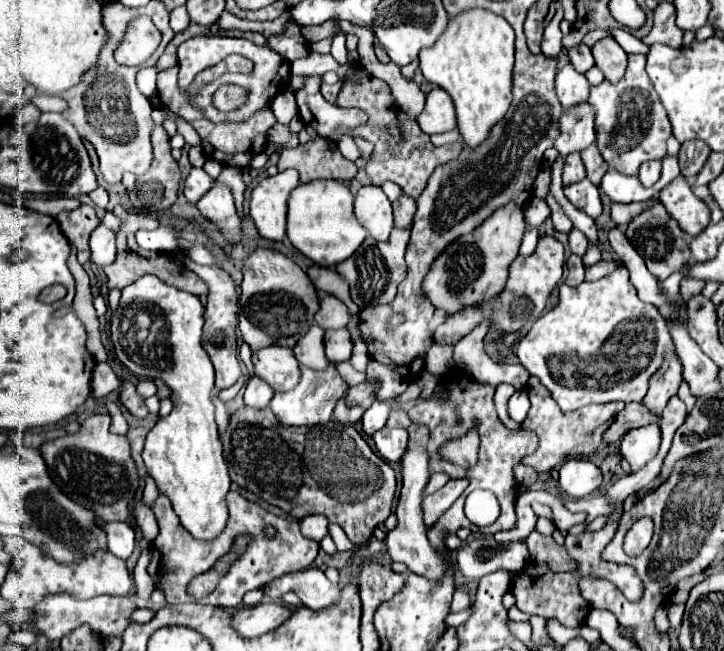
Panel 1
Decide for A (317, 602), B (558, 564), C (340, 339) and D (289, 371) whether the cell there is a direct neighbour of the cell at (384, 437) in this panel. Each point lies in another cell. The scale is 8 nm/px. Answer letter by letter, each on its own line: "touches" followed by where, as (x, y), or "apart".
A: apart
B: apart
C: apart
D: apart

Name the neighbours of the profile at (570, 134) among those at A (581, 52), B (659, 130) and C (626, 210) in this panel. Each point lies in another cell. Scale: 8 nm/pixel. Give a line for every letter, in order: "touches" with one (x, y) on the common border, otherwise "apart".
A: apart
B: touches (594, 118)
C: apart

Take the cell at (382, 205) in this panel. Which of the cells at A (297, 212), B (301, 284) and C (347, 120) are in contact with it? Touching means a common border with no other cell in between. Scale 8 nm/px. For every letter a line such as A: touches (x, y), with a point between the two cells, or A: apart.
A: touches (356, 217)
B: apart
C: apart

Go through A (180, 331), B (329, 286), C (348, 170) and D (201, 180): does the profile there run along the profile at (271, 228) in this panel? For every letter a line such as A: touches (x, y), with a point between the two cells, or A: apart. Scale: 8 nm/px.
A: apart
B: apart
C: touches (295, 169)
D: apart

